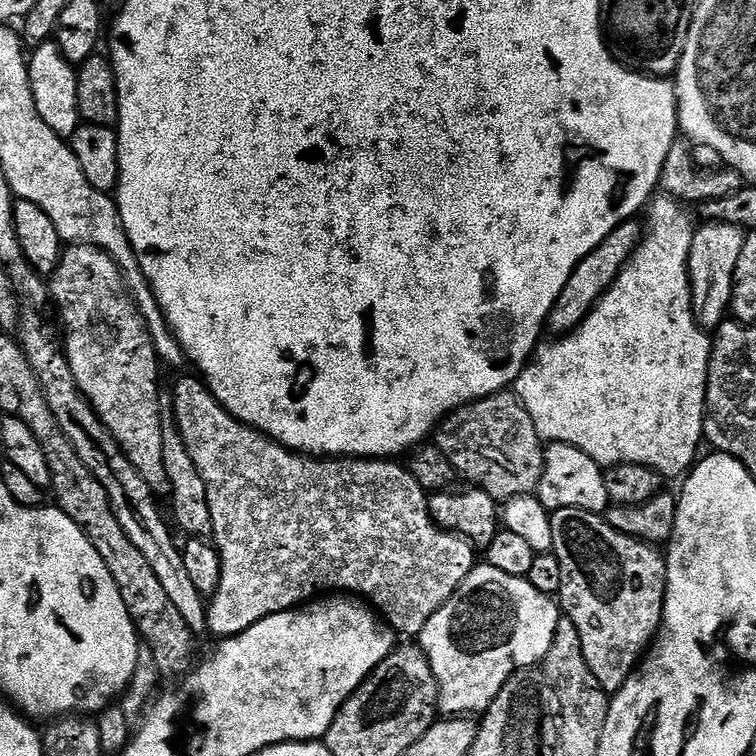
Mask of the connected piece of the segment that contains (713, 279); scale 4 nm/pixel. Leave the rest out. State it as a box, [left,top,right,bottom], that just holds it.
[688,223,746,330]

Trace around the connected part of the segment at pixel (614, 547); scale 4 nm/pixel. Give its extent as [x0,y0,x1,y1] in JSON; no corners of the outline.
[551,508,668,694]

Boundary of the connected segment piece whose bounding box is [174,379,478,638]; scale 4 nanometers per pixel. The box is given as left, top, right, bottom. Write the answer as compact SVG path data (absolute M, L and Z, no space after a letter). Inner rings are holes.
M199 379L180 380L174 391L174 411L176 427L180 429L182 442L194 458L194 466L198 466L198 474L202 474L202 482L208 491L208 506L212 509L212 535L214 547L220 553L220 569L222 578L215 594L207 605L208 631L216 638L236 636L254 626L259 620L273 616L279 612L290 612L307 605L317 596L325 594L351 594L356 598L363 598L383 619L389 628L401 637L419 637L420 632L430 622L435 612L447 602L458 590L458 586L470 575L478 563L477 553L473 545L463 536L454 532L446 532L432 520L432 512L428 509L429 497L420 483L413 478L407 467L398 465L382 458L313 458L307 454L293 452L283 445L268 439L263 433L248 427L247 424L235 420L225 408L213 398L211 392Z

